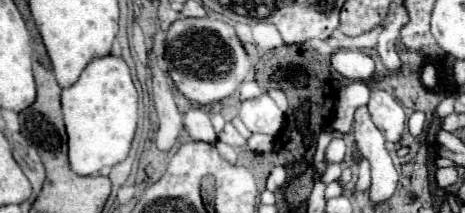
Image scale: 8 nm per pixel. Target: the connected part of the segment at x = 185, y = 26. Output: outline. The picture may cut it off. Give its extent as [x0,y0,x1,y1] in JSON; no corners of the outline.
[166,18,250,104]

